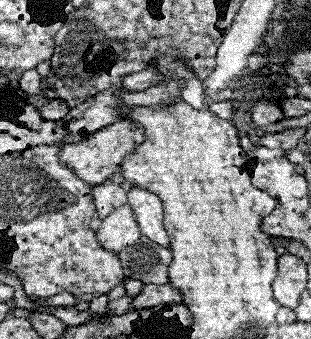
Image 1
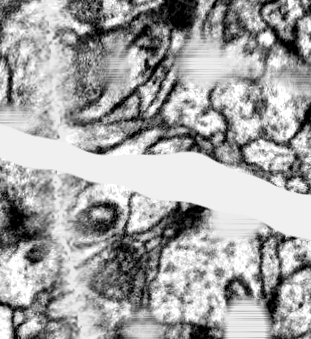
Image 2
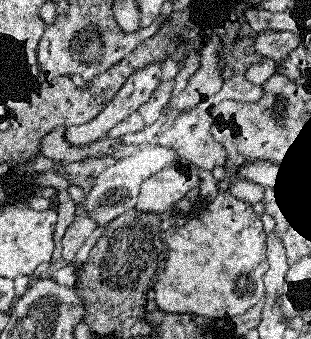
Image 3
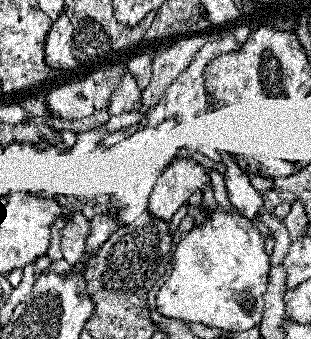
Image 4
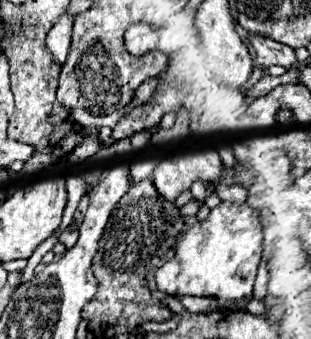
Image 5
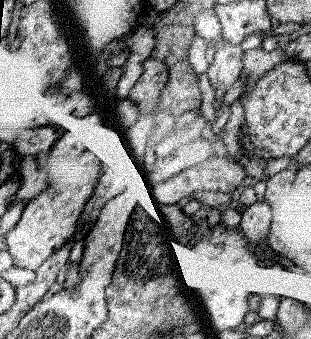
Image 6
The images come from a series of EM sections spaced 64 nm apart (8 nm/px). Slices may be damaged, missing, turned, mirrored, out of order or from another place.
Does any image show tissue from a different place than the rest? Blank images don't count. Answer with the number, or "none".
1

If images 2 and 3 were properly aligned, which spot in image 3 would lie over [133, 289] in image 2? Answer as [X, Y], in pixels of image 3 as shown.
[138, 278]

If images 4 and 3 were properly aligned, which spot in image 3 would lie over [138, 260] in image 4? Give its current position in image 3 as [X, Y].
[137, 247]

